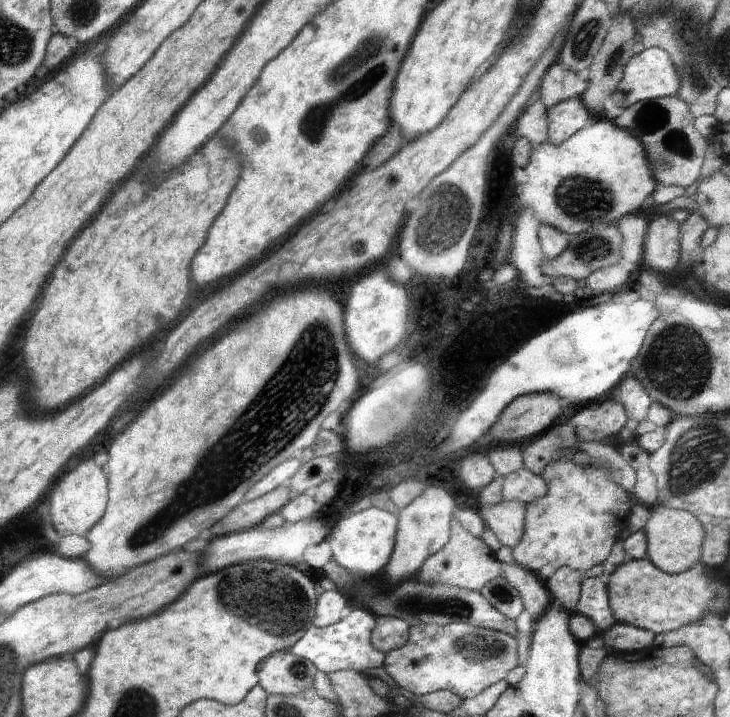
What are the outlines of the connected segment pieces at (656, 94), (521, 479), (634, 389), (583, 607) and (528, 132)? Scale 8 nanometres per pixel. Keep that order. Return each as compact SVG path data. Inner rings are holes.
M650 47L645 48L634 58L628 60L623 80L619 83L618 90L612 92L610 98L616 106L625 109L647 99L678 96L681 86L682 79L670 53L663 48Z
M522 468L504 478L501 494L504 501L519 501L527 506L534 503L534 500L542 499L546 492L546 482Z
M624 378L613 394L616 396L614 400L622 404L630 419L638 423L647 419L653 401L650 400L651 396L643 388L643 384L640 384L636 378Z
M602 575L596 578L583 578L581 585L581 598L576 612L593 621L597 634L602 634L617 624L609 606L608 582L608 576Z
M536 96L522 111L516 125L517 135L540 146L548 138L547 107L539 96Z

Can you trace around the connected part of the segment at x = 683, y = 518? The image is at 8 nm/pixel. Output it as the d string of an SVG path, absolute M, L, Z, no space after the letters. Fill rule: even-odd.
M658 503L651 510L651 518L643 529L647 539L647 559L651 564L666 573L680 573L700 566L705 530L699 518L689 511L670 509Z

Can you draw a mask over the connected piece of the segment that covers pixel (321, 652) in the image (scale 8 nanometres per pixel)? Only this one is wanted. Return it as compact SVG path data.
M354 607L351 614L337 624L325 628L312 626L303 639L288 651L312 662L326 675L345 669L366 674L368 670L382 667L385 660L385 655L375 650L371 644L371 631L375 625L375 616L366 608Z

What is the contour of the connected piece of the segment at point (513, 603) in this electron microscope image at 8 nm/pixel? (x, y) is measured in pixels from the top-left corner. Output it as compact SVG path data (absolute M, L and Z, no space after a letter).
M504 576L488 583L479 594L482 594L493 608L514 622L526 608L522 606L519 590L506 581Z

